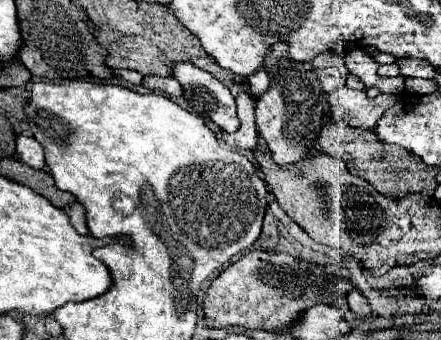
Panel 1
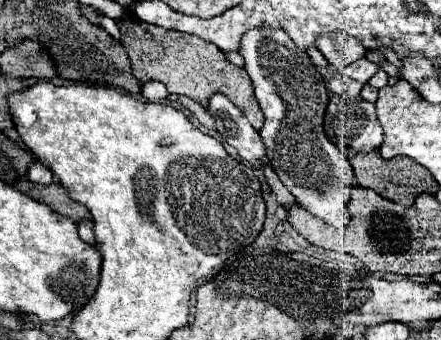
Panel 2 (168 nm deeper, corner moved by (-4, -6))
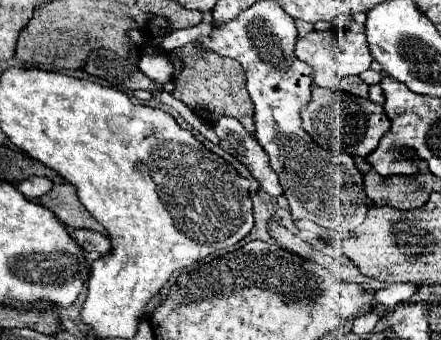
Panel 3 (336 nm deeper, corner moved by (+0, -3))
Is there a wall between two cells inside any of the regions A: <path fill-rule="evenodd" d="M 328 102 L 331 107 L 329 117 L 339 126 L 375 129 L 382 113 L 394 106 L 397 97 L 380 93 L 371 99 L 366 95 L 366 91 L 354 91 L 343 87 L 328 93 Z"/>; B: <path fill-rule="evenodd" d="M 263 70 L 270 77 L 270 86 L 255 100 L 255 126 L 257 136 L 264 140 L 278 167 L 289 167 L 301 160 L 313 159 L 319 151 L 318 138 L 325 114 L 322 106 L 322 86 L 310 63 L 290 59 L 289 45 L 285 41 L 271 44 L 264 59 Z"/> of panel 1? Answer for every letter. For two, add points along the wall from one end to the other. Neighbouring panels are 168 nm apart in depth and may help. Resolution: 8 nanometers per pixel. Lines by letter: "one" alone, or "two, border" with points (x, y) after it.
A: one
B: one

